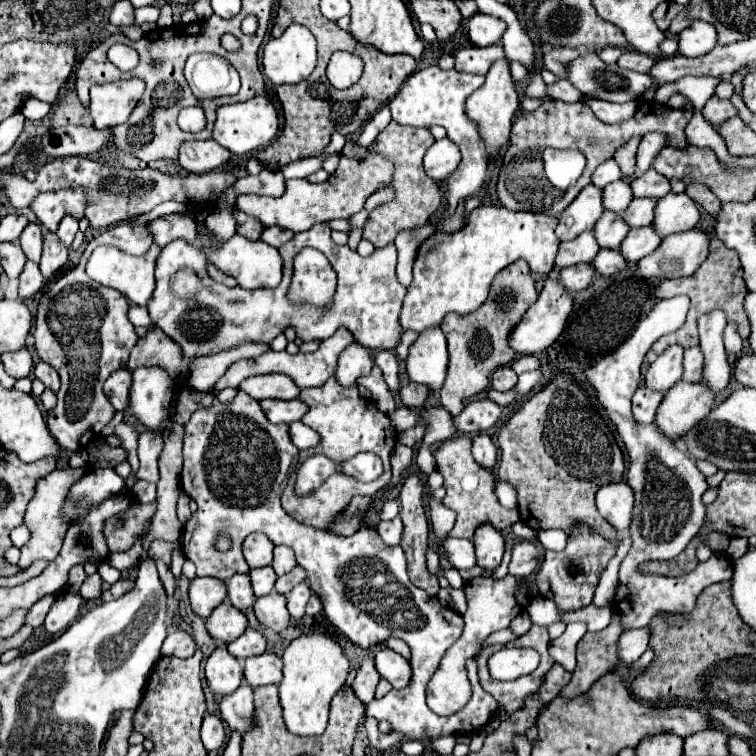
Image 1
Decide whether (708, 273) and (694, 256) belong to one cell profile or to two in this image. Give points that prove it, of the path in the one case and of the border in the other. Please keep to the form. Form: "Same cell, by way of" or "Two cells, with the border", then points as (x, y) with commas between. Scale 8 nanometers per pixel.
Two cells, with the border (658, 282), (661, 280), (675, 279), (693, 275), (698, 270), (698, 267), (701, 267), (704, 264), (704, 261), (708, 258), (709, 246), (712, 235)

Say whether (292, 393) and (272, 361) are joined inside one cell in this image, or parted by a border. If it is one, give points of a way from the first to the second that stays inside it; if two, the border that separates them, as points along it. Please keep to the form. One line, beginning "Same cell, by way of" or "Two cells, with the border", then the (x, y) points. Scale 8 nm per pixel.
Two cells, with the border (239, 388), (240, 383), (243, 383), (250, 377), (282, 374), (292, 379), (301, 390)

